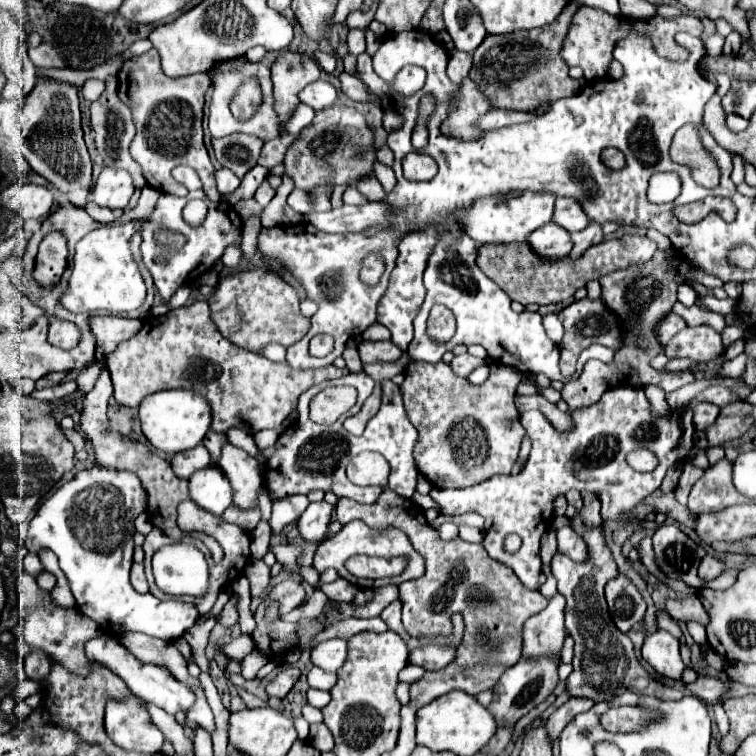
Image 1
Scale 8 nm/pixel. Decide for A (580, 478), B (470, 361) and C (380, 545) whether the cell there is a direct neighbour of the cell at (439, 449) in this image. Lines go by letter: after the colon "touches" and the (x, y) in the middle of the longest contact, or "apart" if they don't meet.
A: touches (472, 485)
B: touches (456, 373)
C: apart

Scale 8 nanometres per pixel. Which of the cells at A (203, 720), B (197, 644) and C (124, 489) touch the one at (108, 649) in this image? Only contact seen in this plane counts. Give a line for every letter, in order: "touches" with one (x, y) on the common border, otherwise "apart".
A: touches (195, 700)
B: apart
C: touches (110, 634)

